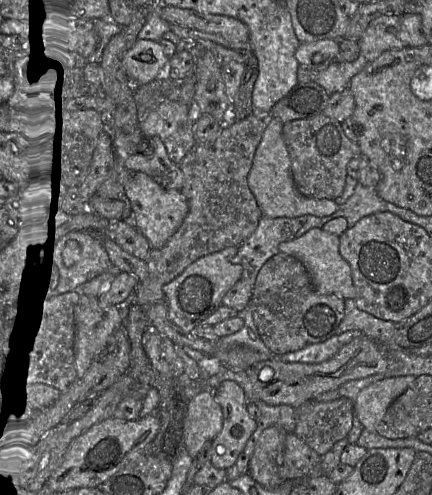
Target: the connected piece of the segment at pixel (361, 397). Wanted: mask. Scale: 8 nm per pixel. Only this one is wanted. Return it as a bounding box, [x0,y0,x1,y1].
[353,376,415,432]

